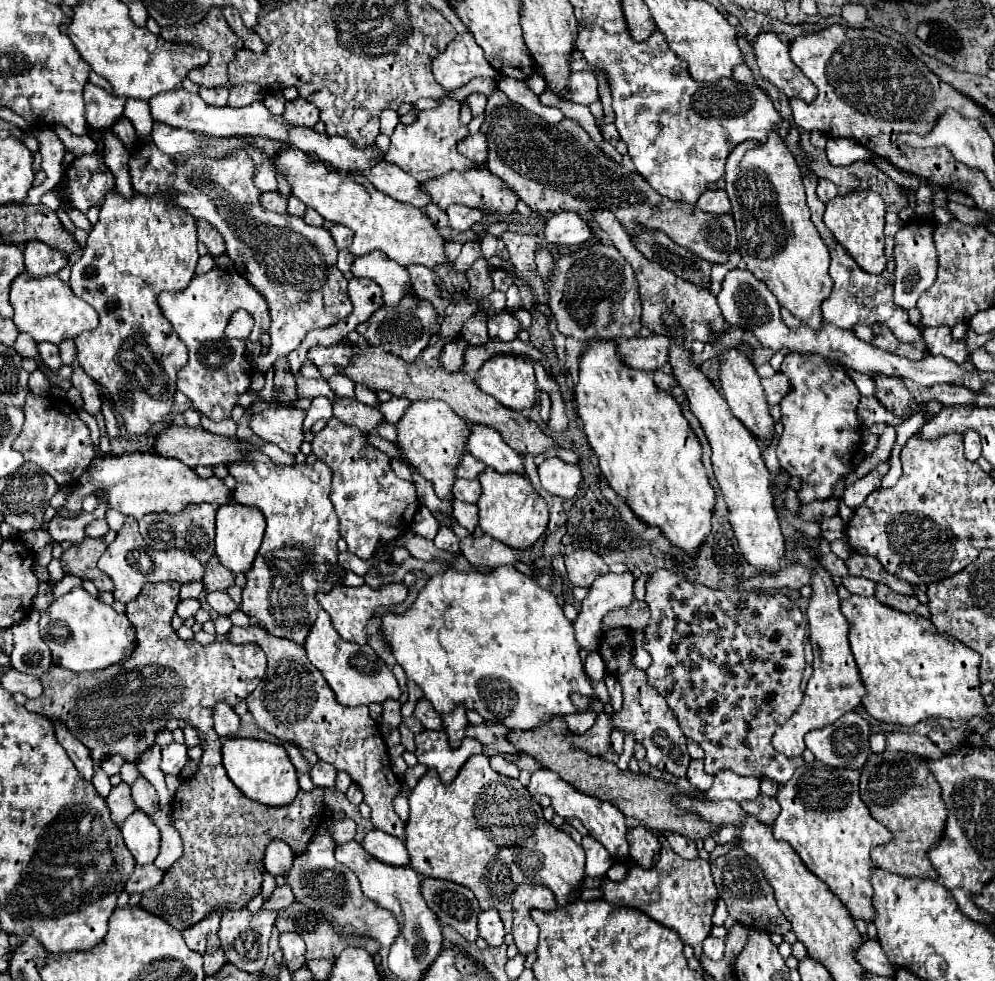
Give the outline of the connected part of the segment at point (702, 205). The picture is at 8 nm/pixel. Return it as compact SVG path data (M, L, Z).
M706 190L698 198L696 206L710 214L730 214L730 200L724 190Z

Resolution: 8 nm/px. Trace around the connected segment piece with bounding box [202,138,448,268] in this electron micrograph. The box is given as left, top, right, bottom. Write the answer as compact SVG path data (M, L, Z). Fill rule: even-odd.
M214 138L214 146L204 146L202 154L226 156L238 148L246 148L258 168L264 160L272 160L276 164L276 172L286 174L286 180L294 196L298 196L308 208L314 208L324 220L348 226L354 232L354 240L348 248L350 254L362 256L362 254L370 254L372 250L382 250L388 258L392 258L394 262L402 266L422 264L426 268L436 268L448 260L444 252L446 240L434 228L430 218L420 208L398 202L378 192L374 186L370 186L370 182L362 174L360 174L360 182L356 182L352 174L332 174L326 170L322 162L318 164L310 162L310 158L302 150L286 150L278 158L268 158L264 152L246 146L238 138L232 138L232 140Z

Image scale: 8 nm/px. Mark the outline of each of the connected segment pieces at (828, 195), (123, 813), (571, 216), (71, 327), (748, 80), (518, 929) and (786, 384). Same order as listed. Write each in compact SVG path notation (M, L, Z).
M820 180L816 194L818 194L818 198L826 204L828 200L832 200L832 198L838 194L838 190L836 190L836 186L834 186L830 180Z
M124 782L112 788L112 792L106 798L106 804L110 808L112 822L116 826L122 826L122 822L136 810L136 804L134 804L132 794L130 794L130 786Z
M560 212L554 214L544 228L544 238L548 244L566 248L566 246L576 246L588 242L592 236L590 226L574 212Z
M22 272L10 290L10 304L14 308L14 324L20 332L30 334L36 342L52 342L60 344L64 338L74 338L86 330L94 330L98 326L98 312L78 300L68 284L64 284L58 276L42 276L34 278L28 272Z
M740 64L738 68L734 68L734 78L742 84L754 84L756 86L756 80L752 76L752 70L746 66L746 64Z
M514 910L514 944L522 954L530 954L538 946L538 926L530 918L528 910Z
M780 372L774 374L772 378L764 378L762 386L764 386L764 392L766 392L766 398L768 398L770 406L778 404L792 390L790 380L784 374L780 374Z

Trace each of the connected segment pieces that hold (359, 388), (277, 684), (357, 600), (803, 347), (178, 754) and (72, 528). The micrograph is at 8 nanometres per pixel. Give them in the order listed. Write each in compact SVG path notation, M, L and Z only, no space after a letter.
M356 384L356 400L358 400L358 402L362 402L362 404L366 404L366 406L374 406L374 408L378 408L378 406L380 406L378 394L376 394L374 390L370 390L370 388L366 388L366 386L362 386L362 384Z
M234 626L228 636L234 644L256 644L266 648L266 674L246 698L256 726L276 736L280 742L292 742L300 750L314 750L320 760L330 762L336 770L348 772L362 788L364 802L372 808L370 820L374 828L404 840L404 822L394 812L394 798L402 780L392 772L386 742L380 738L378 724L368 716L368 708L342 708L300 644L270 636L262 626Z
M368 584L358 586L358 588L350 588L350 586L334 586L332 592L318 592L318 602L320 606L330 614L332 624L336 628L336 632L342 636L342 640L346 642L356 642L356 644L366 644L368 642L368 634L366 634L366 624L368 620L384 608L394 608L400 602L404 602L408 596L408 588L404 584L388 584L382 588L370 588Z
M730 270L724 278L722 290L718 294L718 304L722 308L722 314L726 318L726 322L730 326L740 326L748 332L752 332L764 346L780 352L780 350L788 350L788 352L800 352L800 354L820 354L824 358L834 358L840 360L842 364L846 364L852 370L864 372L864 374L886 374L886 376L900 376L900 378L908 378L914 380L918 384L924 386L932 386L932 384L960 384L966 374L974 372L976 366L972 364L972 360L966 360L962 364L946 358L946 356L932 356L928 354L924 360L920 362L912 362L906 358L900 358L896 354L884 352L880 348L874 348L868 342L862 342L854 336L852 330L842 330L834 324L822 324L822 328L818 332L814 332L812 328L806 328L804 324L798 330L790 330L782 318L780 318L780 306L776 296L768 290L766 284L762 284L752 272L748 270Z
M168 744L166 748L162 748L162 762L160 762L160 770L164 774L180 774L182 768L186 766L188 762L188 756L186 756L186 746L184 744Z
M100 496L100 504L94 512L81 512L74 518L60 518L60 516L54 516L48 524L48 534L52 542L62 543L64 541L70 541L72 544L78 544L82 542L82 538L85 538L84 529L88 525L90 520L98 520L98 518L104 518L106 512L110 510L110 504L104 496Z

